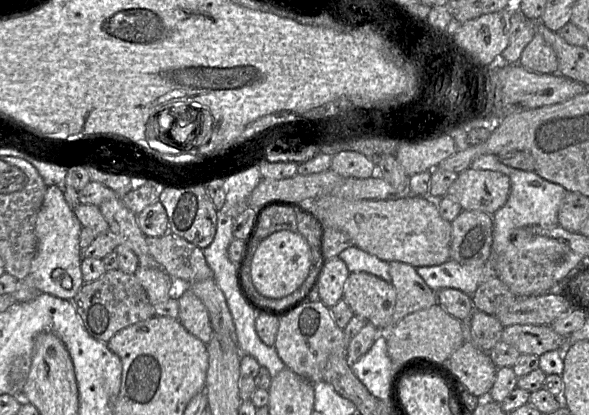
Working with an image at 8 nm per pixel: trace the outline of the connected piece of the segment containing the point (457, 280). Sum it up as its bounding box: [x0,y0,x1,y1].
[416,256,496,296]

